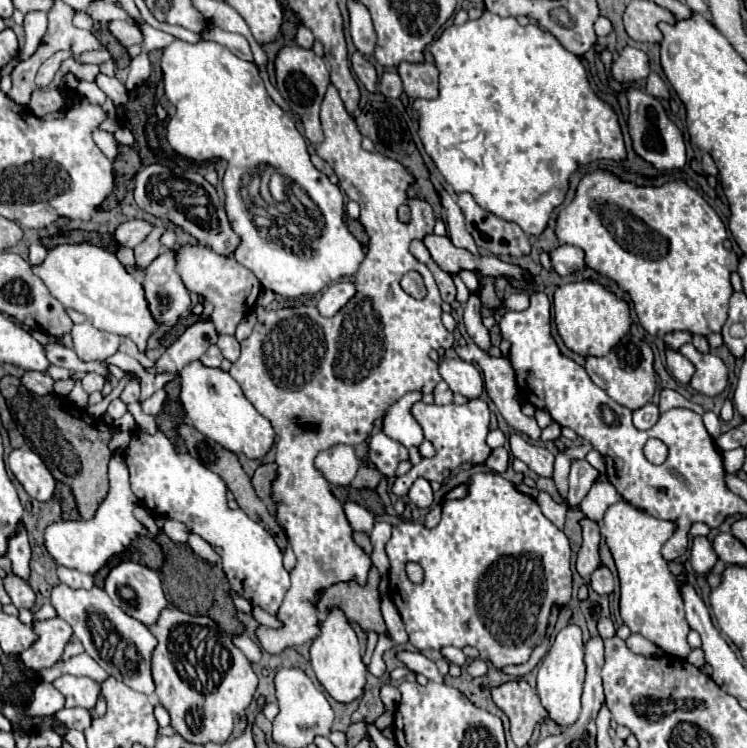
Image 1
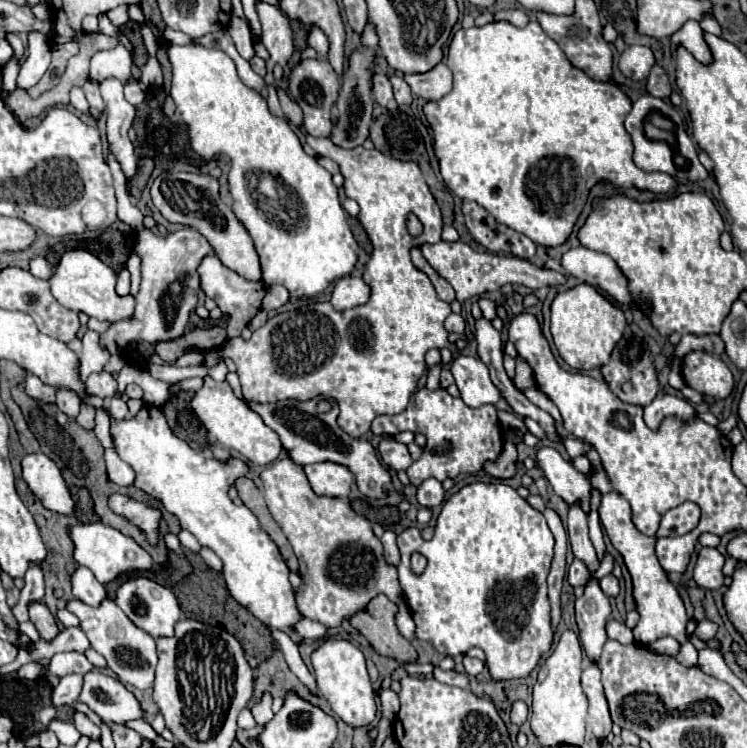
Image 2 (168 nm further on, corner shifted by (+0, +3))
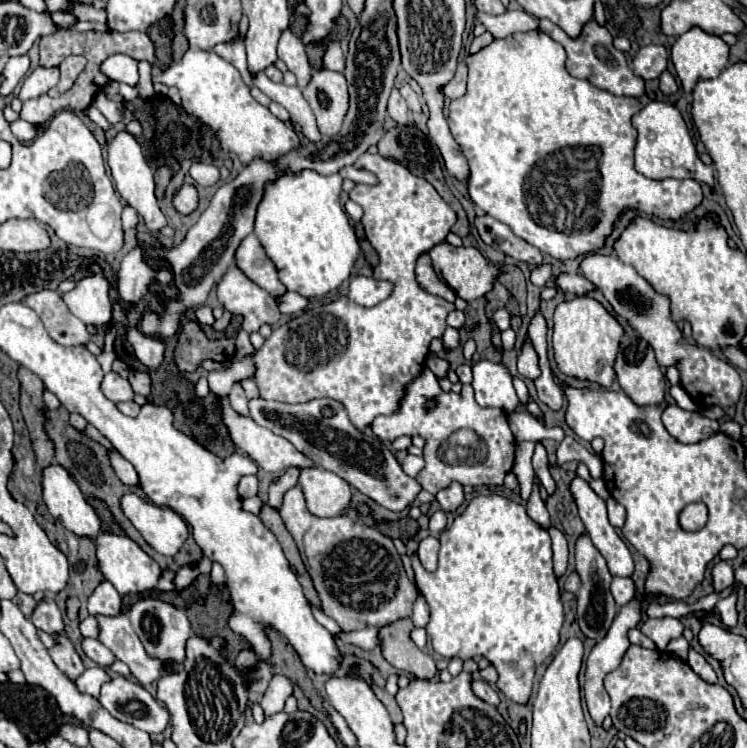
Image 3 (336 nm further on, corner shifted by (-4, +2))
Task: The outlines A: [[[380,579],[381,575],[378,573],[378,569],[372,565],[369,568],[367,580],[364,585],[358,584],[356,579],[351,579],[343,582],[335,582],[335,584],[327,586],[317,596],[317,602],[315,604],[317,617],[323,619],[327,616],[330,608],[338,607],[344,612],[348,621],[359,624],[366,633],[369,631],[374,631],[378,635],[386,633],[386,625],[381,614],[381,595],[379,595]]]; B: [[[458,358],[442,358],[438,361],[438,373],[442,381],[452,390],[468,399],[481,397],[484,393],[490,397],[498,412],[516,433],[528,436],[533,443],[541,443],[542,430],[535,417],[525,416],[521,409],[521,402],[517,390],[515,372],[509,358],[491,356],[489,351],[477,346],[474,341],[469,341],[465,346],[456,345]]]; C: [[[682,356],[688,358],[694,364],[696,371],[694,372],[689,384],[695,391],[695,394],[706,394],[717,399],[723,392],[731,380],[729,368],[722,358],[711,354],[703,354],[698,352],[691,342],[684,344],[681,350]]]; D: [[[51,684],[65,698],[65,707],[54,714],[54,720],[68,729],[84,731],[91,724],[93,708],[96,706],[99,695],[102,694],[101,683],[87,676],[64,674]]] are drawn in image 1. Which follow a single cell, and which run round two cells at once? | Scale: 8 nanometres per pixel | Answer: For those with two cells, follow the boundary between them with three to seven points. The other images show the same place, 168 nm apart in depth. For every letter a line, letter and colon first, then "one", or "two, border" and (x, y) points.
A: one
B: two, border (458, 357), (472, 362), (480, 370), (484, 392)
C: one
D: two, border (65, 707), (85, 707), (92, 711)

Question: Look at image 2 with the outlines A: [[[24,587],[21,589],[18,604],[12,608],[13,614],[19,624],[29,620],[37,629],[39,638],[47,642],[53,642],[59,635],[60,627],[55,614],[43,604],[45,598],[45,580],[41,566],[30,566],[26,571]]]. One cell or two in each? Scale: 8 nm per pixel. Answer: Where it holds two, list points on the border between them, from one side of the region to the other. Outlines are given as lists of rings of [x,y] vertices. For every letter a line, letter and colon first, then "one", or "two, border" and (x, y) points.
A: two, border (42, 603), (33, 601), (28, 606), (29, 619)

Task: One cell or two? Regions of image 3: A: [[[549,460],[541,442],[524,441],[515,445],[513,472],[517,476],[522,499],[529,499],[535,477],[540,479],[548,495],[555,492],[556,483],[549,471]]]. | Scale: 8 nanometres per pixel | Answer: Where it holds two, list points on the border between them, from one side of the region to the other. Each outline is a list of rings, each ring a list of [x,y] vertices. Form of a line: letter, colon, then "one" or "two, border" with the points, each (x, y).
A: two, border (536, 443), (531, 457), (531, 465), (535, 476)

